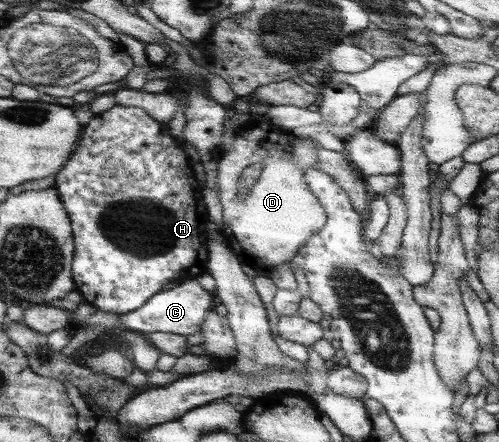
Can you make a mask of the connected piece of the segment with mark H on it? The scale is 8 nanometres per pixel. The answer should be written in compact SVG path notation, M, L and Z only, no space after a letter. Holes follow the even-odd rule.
M113 107L109 111L99 113L97 117L93 117L85 129L81 141L78 143L77 149L63 165L63 170L55 175L54 188L57 190L61 203L65 211L69 214L71 229L75 239L75 253L73 256L73 279L75 291L83 296L83 300L92 306L93 310L105 311L105 313L113 313L117 315L127 314L131 311L136 311L139 307L143 307L150 297L147 295L155 295L159 293L159 287L153 289L153 285L145 285L145 275L149 275L149 281L179 281L181 279L197 278L203 273L208 273L208 240L206 234L206 223L209 221L208 211L203 201L203 185L197 181L193 166L195 163L187 156L186 151L182 148L183 142L177 141L168 130L164 122L158 122L153 119L146 111L135 107ZM133 263L139 269L129 269L127 265Z

